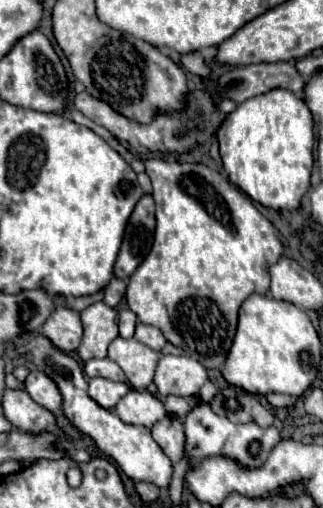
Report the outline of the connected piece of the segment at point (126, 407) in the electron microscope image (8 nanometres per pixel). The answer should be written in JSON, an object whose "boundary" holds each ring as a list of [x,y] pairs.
{"boundary":[[[132,390],[132,392],[128,392],[118,402],[118,406],[114,408],[114,412],[126,424],[146,426],[146,428],[152,428],[160,418],[168,416],[164,404],[154,394],[150,394],[146,390]]]}

